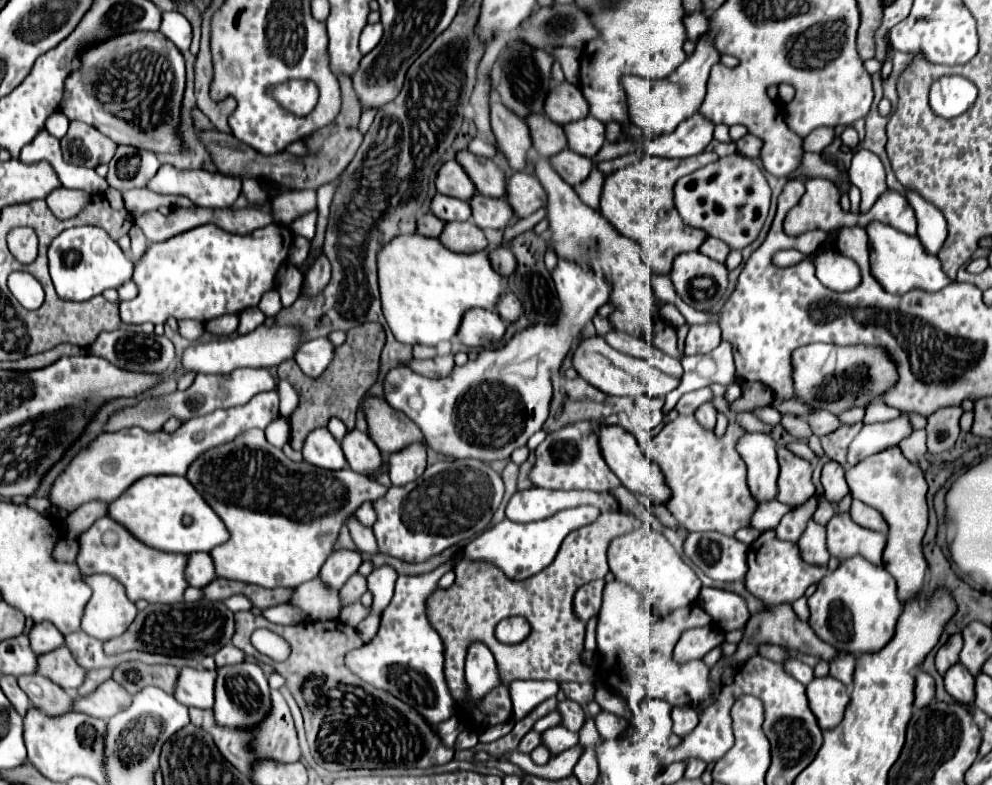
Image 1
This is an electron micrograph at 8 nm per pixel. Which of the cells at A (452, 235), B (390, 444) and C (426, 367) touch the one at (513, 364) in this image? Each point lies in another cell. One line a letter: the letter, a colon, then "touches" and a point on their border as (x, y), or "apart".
A: apart
B: touches (408, 418)
C: touches (427, 376)

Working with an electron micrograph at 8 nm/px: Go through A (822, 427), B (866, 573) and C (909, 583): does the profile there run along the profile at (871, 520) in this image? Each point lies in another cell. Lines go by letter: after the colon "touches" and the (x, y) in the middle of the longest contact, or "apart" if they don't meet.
A: apart
B: apart
C: touches (876, 510)

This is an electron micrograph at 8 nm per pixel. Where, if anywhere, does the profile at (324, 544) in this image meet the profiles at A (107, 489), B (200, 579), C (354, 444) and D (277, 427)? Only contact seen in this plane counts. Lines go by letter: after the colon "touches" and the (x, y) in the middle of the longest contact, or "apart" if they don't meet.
A: touches (221, 444)
B: touches (212, 563)
C: touches (357, 472)
D: touches (270, 442)

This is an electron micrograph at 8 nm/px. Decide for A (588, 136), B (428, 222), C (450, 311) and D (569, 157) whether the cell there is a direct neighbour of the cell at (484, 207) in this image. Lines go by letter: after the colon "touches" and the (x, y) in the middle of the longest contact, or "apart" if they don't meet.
A: apart
B: apart
C: apart
D: apart

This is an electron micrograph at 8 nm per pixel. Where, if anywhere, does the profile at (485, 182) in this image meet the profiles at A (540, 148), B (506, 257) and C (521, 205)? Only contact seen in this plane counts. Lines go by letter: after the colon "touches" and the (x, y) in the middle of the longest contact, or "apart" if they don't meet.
A: apart
B: apart
C: touches (505, 184)

